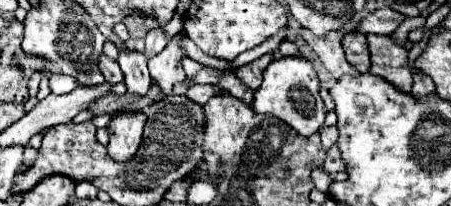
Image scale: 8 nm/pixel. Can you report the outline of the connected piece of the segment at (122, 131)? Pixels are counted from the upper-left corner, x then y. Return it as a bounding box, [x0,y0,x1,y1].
[109,113,145,161]

